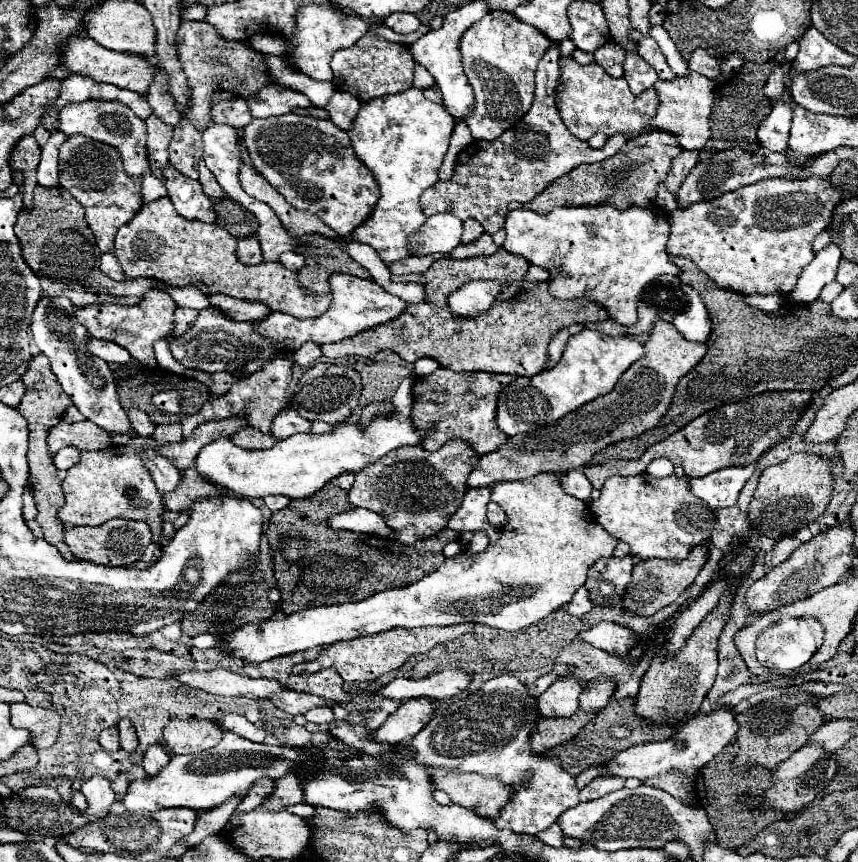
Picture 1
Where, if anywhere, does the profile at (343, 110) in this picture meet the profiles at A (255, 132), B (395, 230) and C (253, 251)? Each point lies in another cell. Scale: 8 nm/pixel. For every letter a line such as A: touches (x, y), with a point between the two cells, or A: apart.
A: touches (337, 125)
B: touches (354, 117)
C: apart

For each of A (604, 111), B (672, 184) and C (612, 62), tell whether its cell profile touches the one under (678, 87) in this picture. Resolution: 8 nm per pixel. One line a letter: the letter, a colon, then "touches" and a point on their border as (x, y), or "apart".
A: touches (657, 106)
B: touches (690, 150)
C: apart

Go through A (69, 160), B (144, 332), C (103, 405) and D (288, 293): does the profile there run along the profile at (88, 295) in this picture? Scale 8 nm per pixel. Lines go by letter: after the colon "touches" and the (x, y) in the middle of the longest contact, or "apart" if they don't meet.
A: touches (84, 213)
B: touches (117, 302)
C: touches (62, 296)
D: touches (138, 277)

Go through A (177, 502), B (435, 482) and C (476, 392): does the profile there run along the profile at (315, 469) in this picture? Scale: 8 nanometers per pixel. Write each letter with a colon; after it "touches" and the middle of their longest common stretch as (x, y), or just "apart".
A: touches (202, 477)
B: touches (402, 446)
C: touches (411, 412)

